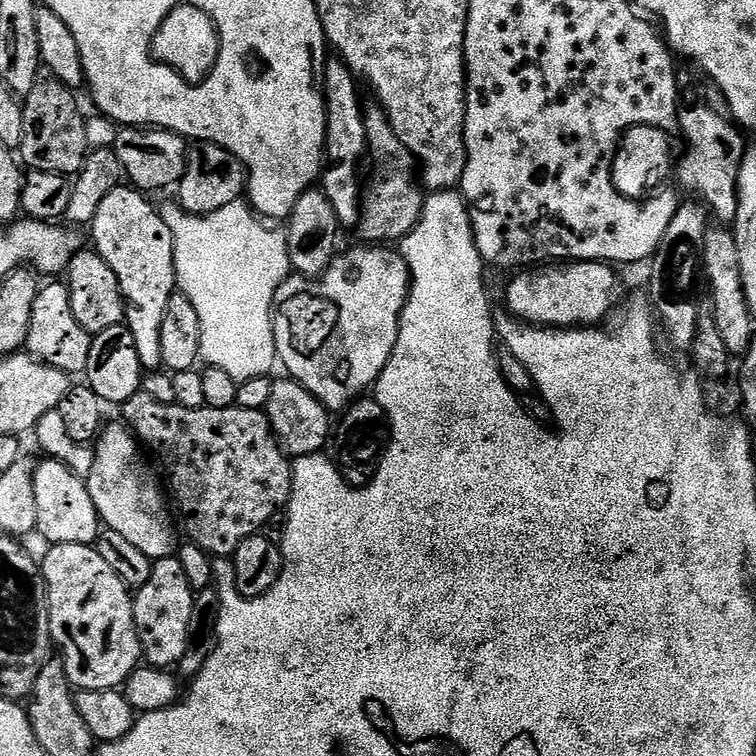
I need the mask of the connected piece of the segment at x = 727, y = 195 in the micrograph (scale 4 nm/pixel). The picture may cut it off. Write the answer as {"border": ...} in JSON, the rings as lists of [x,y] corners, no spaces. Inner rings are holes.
{"border":[[[711,87],[708,88],[692,88],[685,96],[683,93],[683,107],[678,112],[678,132],[681,132],[688,139],[688,149],[685,150],[681,160],[679,157],[674,168],[674,176],[680,179],[680,184],[686,191],[693,192],[691,195],[701,202],[715,219],[716,216],[720,219],[717,221],[731,222],[736,219],[736,211],[738,210],[738,170],[742,166],[746,141],[740,137],[742,135],[741,129],[723,111],[720,113],[714,105],[708,104],[712,100],[713,92]]]}

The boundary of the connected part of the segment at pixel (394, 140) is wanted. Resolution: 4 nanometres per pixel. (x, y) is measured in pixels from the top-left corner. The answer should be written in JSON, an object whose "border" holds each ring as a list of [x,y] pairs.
{"border":[[[379,106],[365,107],[366,142],[368,143],[367,159],[372,160],[372,177],[367,177],[360,198],[360,232],[364,242],[403,241],[414,230],[424,209],[426,192],[418,183],[418,161],[406,146],[394,134],[387,114]]]}

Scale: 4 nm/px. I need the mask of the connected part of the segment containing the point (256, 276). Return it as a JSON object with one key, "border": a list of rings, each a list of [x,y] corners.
{"border":[[[243,199],[235,200],[230,206],[222,206],[220,210],[205,212],[202,216],[185,212],[179,203],[172,202],[163,205],[162,215],[176,240],[176,283],[179,291],[188,296],[190,302],[194,302],[194,310],[198,310],[198,322],[202,322],[200,355],[203,363],[226,370],[226,374],[238,382],[265,375],[264,348],[272,350],[276,346],[272,329],[274,301],[292,272],[287,235],[281,229],[280,232],[276,229],[279,227],[265,223]]]}

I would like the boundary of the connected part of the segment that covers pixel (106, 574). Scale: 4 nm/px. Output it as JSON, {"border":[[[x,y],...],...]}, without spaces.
{"border":[[[54,544],[47,550],[49,552],[45,554],[44,560],[42,556],[42,571],[44,573],[44,584],[48,588],[48,631],[53,645],[58,649],[59,655],[63,659],[68,680],[71,682],[73,689],[76,690],[119,689],[124,681],[128,679],[129,674],[135,670],[142,660],[140,639],[136,633],[136,623],[134,622],[134,614],[132,613],[133,593],[124,585],[122,578],[118,578],[118,574],[114,574],[114,570],[110,570],[110,565],[103,560],[102,554],[96,552],[93,545]]]}

